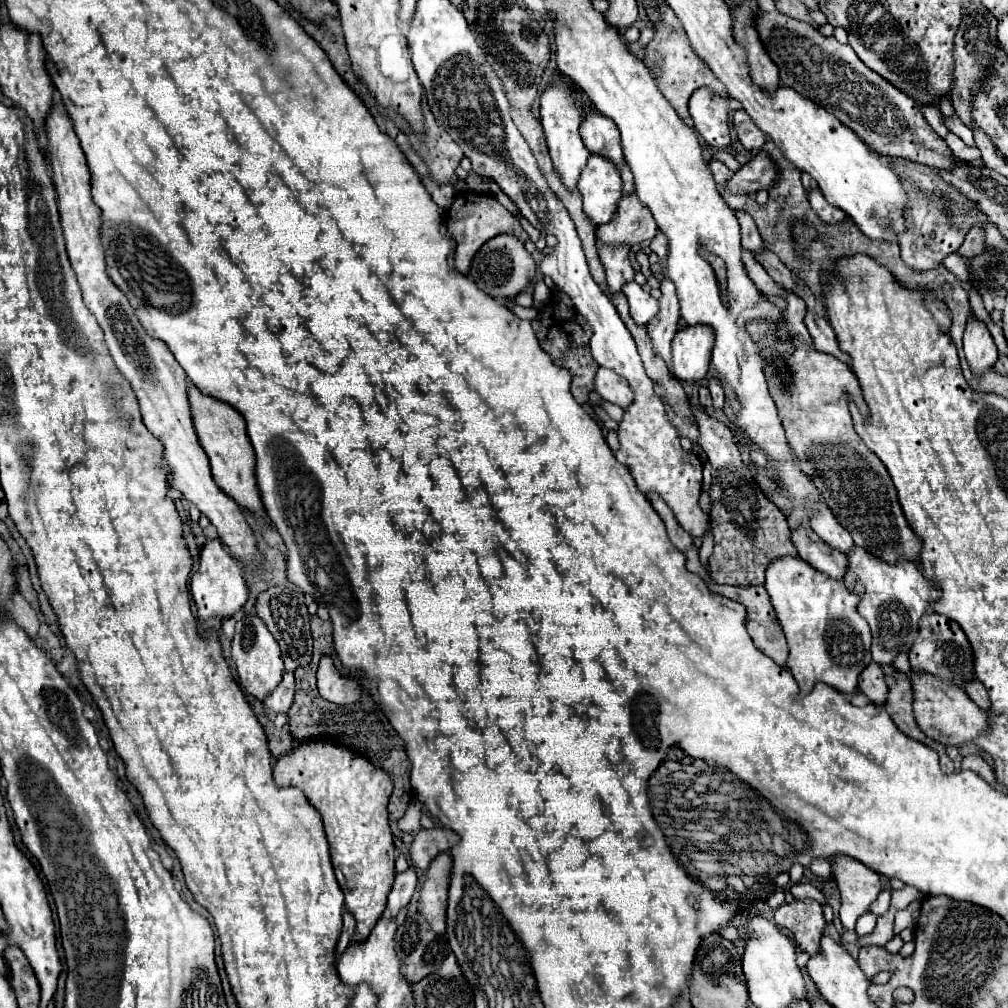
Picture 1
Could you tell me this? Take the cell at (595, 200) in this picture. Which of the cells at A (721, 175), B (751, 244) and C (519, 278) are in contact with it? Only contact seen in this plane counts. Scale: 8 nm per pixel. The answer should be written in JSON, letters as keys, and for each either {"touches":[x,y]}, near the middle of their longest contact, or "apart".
{"A":"apart","B":"apart","C":"apart"}

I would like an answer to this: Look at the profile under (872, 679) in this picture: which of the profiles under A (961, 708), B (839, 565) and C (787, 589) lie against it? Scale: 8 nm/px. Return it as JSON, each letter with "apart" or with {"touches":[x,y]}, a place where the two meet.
{"A":"apart","B":"apart","C":{"touches":[859,676]}}

